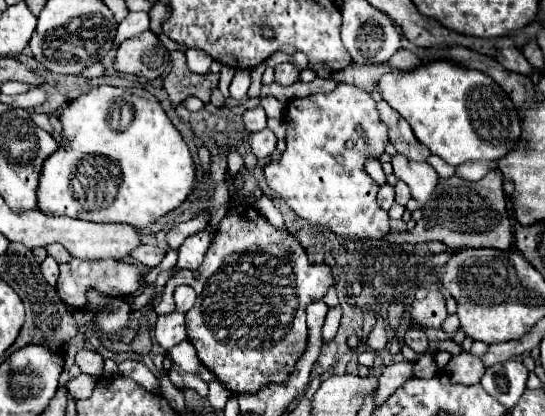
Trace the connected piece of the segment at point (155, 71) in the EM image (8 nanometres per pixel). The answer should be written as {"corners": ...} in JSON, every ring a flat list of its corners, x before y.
{"corners":[[147,30,139,36,125,40,119,46,113,68,123,74,135,74,147,80,155,80,169,74,171,70,169,50,151,30]]}

